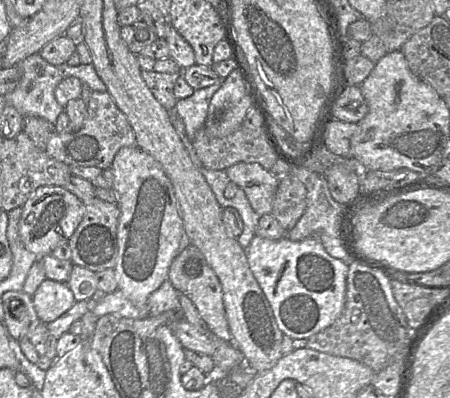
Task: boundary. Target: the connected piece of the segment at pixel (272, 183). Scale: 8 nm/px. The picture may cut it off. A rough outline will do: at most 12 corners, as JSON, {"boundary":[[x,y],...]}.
{"boundary":[[258,163],[226,169],[259,215],[272,211],[279,181]]}

